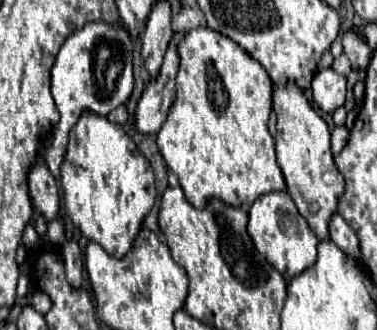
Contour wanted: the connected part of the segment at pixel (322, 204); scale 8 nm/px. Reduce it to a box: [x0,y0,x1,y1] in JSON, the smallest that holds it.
[273,83,345,239]

